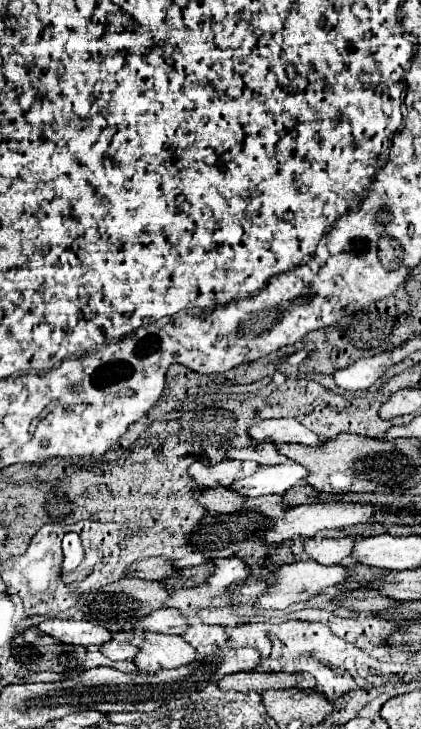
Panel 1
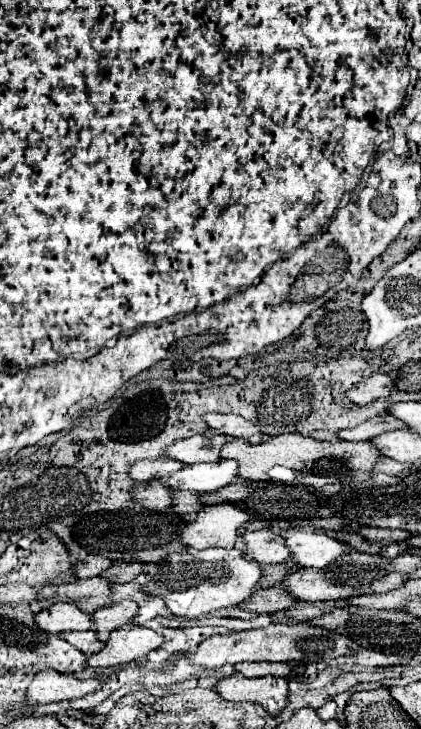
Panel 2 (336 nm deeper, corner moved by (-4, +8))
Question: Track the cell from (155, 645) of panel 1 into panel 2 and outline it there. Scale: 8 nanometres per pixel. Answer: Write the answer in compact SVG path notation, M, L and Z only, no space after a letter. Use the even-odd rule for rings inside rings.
M137 624L119 626L119 630L113 630L109 634L105 648L87 658L87 666L93 668L123 666L127 662L139 660L147 652L157 650L161 644L163 644L163 636L149 628L141 628Z

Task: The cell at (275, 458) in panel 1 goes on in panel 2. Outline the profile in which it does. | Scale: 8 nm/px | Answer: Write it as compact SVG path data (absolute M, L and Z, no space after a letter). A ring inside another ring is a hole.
M205 432L191 438L183 438L171 446L167 446L165 456L183 464L195 462L219 462L219 450L227 442L227 436L217 432Z

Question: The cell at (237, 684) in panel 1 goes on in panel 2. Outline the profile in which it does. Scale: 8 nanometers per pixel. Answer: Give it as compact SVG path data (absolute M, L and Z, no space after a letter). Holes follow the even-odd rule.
M241 662L235 664L235 670L247 678L259 678L259 676L289 676L289 664L271 664L271 662Z

